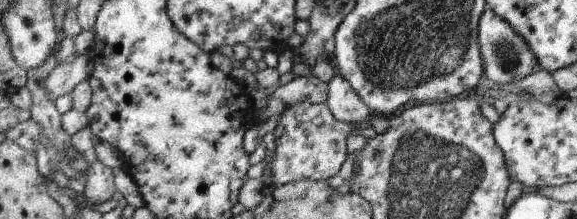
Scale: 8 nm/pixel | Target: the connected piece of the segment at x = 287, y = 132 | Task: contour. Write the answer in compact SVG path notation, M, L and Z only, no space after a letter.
M309 101L295 103L285 109L273 131L275 136L275 157L271 163L272 186L281 186L297 180L325 181L337 175L346 159L347 137L353 131L369 127L365 123L345 123L338 120L326 103L313 104Z

